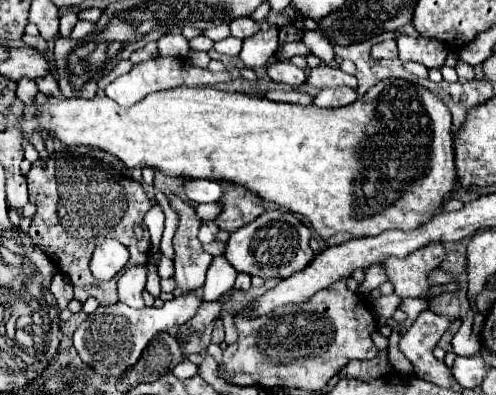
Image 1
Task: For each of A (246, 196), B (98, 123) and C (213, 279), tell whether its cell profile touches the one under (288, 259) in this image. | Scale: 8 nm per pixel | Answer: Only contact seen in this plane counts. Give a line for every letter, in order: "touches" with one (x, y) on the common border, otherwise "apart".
A: touches (250, 222)
B: touches (288, 209)
C: touches (230, 264)

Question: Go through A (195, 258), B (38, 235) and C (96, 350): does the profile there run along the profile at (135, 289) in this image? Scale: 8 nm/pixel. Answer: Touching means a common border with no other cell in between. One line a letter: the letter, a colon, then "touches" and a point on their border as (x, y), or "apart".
A: apart
B: touches (116, 284)
C: touches (130, 306)

